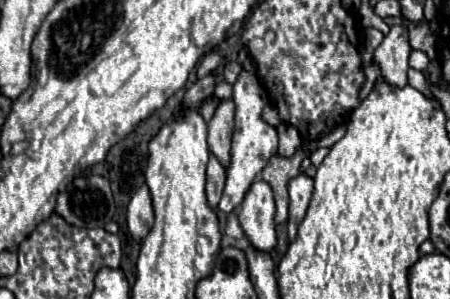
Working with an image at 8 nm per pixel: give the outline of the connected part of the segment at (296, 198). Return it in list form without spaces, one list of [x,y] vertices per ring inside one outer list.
[[[298,174],[296,178],[290,180],[288,184],[290,192],[290,216],[288,216],[288,238],[296,238],[296,230],[300,222],[304,220],[304,214],[308,210],[312,192],[314,192],[314,180],[306,174]]]

